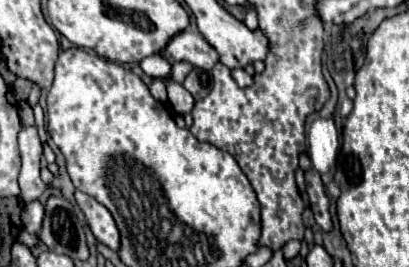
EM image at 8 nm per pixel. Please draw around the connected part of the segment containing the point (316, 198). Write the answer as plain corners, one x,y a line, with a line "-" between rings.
308,169
304,173
304,177
306,177
306,193
308,193
308,199
310,199
310,209
314,213
314,219
324,231
330,231
332,229
332,219
330,219
330,213
328,213
330,201
326,197
320,173
316,169

